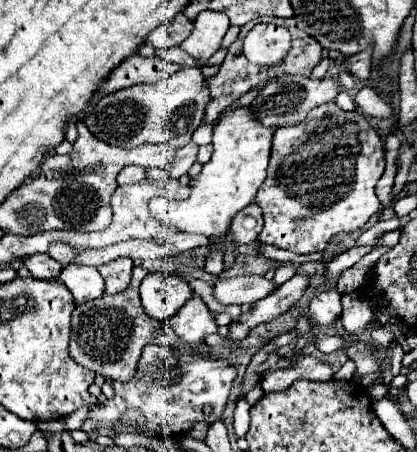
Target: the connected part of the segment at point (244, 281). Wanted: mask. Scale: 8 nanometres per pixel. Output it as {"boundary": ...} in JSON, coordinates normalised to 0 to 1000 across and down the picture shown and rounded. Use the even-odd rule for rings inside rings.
{"boundary":[[[578,608],[578,613],[554,613],[554,617],[525,617],[511,631],[511,657],[535,670],[612,670],[645,653],[645,644],[659,644],[659,631],[650,617],[635,617],[626,608]]]}

